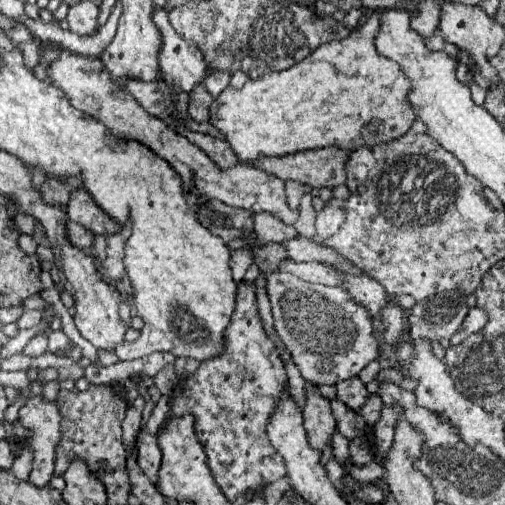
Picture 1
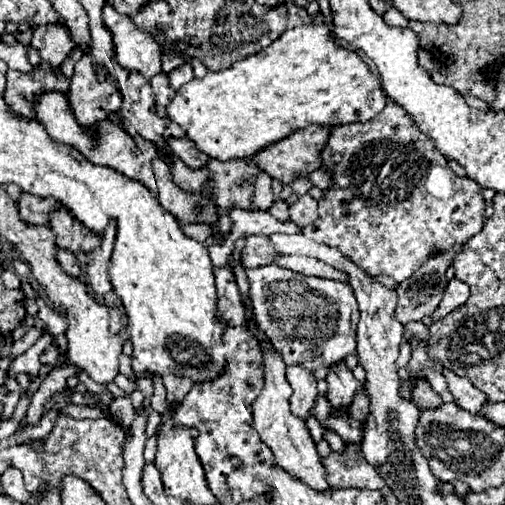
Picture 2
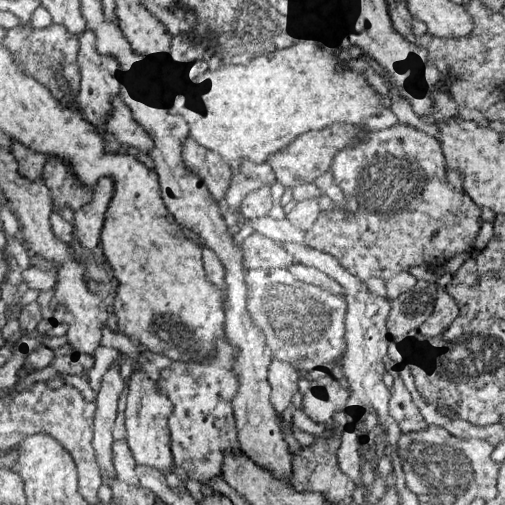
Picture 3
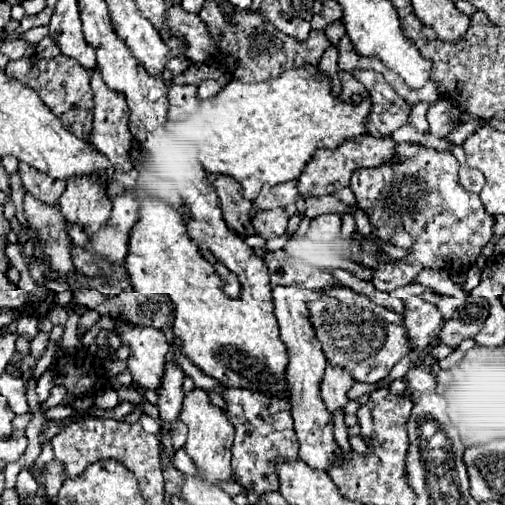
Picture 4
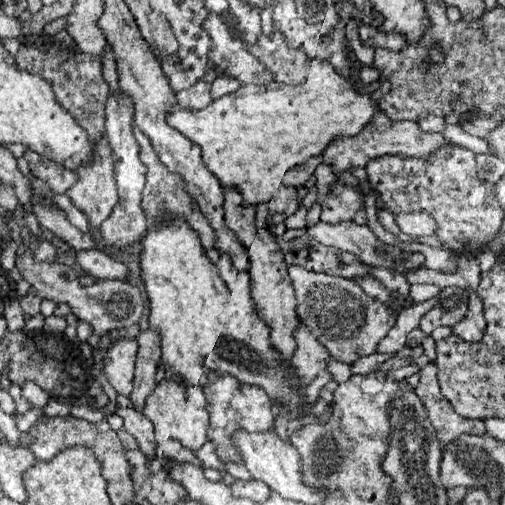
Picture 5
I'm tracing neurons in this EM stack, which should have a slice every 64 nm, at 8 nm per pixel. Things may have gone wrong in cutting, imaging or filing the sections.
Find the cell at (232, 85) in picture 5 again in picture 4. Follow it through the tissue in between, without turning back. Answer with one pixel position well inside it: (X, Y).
(207, 89)

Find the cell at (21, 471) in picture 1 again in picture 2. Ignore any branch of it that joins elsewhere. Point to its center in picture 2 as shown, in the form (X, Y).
(90, 449)

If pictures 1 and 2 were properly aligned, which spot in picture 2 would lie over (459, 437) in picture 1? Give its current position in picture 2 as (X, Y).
(448, 414)

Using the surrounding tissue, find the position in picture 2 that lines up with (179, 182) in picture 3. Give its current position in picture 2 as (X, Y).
(178, 189)

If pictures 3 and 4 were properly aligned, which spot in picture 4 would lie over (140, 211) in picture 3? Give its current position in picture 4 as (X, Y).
(158, 236)

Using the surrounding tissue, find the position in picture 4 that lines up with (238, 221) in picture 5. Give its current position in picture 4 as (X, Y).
(231, 220)

